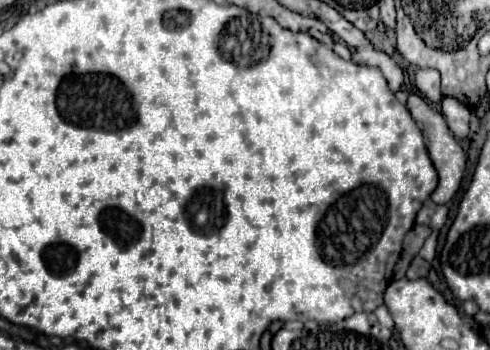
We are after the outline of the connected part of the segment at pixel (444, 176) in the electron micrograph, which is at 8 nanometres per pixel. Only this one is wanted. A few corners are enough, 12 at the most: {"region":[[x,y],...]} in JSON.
{"region":[[417,94],[409,110],[427,128],[429,156],[439,186],[437,204],[453,198],[465,154],[445,118]]}

